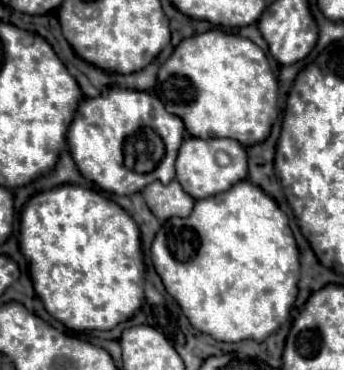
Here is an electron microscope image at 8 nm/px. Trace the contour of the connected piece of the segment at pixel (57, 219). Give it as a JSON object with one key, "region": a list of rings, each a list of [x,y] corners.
{"region":[[[60,185],[60,187],[54,187],[50,191],[44,191],[44,193],[34,195],[28,201],[26,211],[22,213],[20,251],[22,251],[24,259],[30,265],[30,279],[34,283],[34,289],[36,289],[38,297],[42,299],[46,311],[54,319],[62,321],[68,329],[74,329],[74,331],[94,331],[94,329],[98,329],[98,331],[110,331],[118,323],[128,321],[140,309],[140,305],[144,301],[144,261],[142,261],[142,251],[140,251],[140,229],[138,229],[136,221],[120,205],[116,205],[114,201],[102,197],[100,193],[96,193],[92,189],[86,189],[86,187],[80,187],[80,185]]]}

